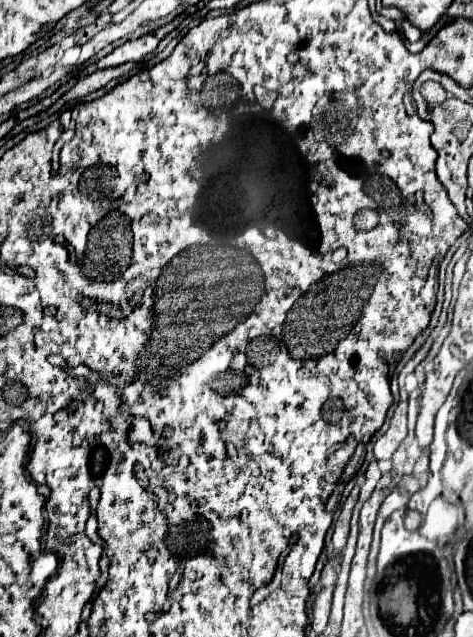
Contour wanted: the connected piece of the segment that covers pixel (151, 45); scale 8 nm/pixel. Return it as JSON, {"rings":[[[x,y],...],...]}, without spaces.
{"rings":[[[150,32],[138,40],[128,40],[124,42],[122,46],[114,48],[110,54],[112,54],[112,64],[120,66],[120,64],[126,64],[126,62],[138,62],[142,60],[146,54],[154,52],[158,42],[160,42],[160,34],[162,32]]]}

